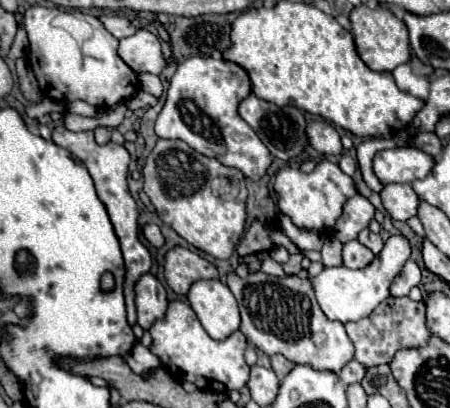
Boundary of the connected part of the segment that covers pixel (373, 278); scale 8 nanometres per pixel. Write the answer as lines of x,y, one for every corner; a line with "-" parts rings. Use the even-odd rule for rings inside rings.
391,235
383,249
373,257
371,265
363,267
363,269
347,269
347,267
331,267
331,269
323,269
317,277
311,277
313,287
315,287
315,295
317,301
323,309
323,313
333,319
333,321
359,321
363,317
367,317
381,301
385,301
389,297
389,287
391,281
399,275
401,267
405,265
405,261
411,255
411,243
405,235

